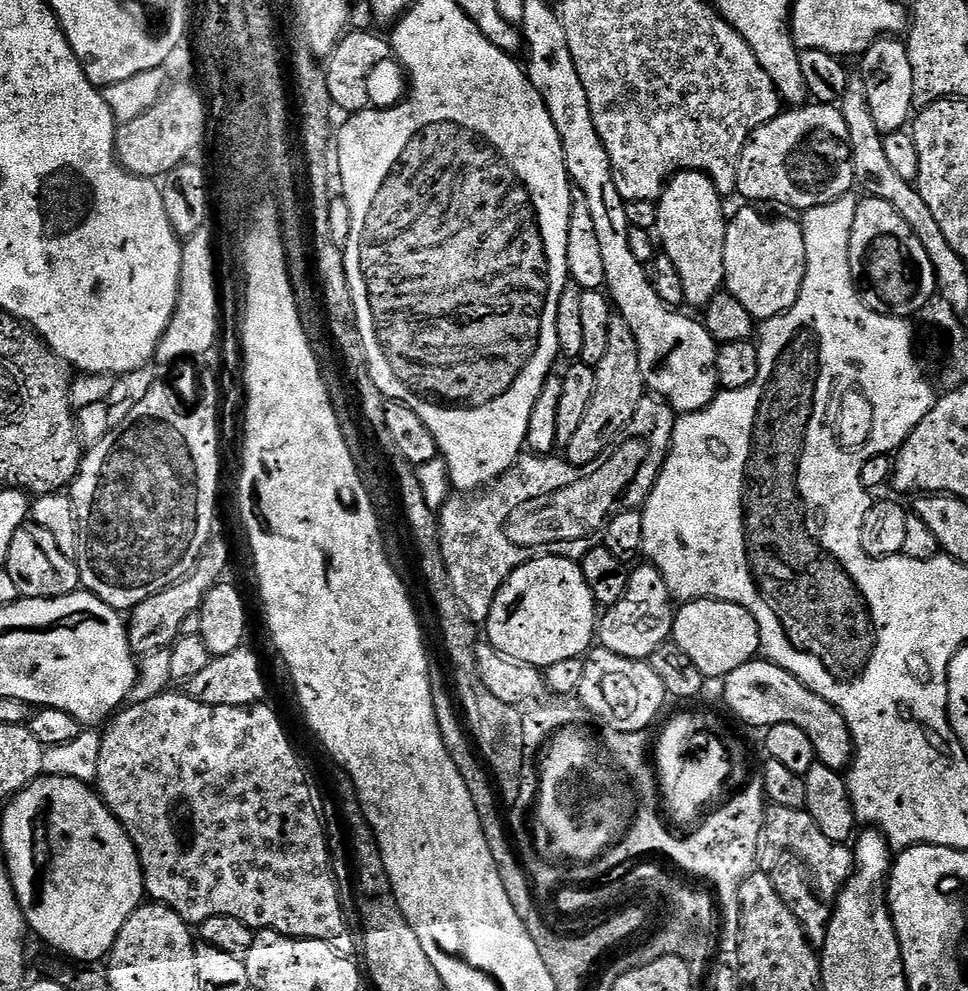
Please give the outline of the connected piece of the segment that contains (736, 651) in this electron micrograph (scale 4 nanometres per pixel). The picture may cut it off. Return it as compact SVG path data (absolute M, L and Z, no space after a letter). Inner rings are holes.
M690 600L681 603L672 617L671 643L687 654L690 662L702 670L705 678L729 676L738 666L757 659L761 651L760 631L754 614L740 604L725 600Z

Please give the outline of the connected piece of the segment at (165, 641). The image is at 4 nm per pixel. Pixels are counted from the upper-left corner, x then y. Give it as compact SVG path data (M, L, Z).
M213 538L204 548L204 552L200 556L200 563L188 575L182 577L176 584L163 588L158 594L146 598L138 607L131 609L132 624L130 620L127 629L128 641L133 653L137 657L143 658L163 648L171 649L172 645L181 637L182 621L190 614L200 611L206 594L223 577L220 575L227 568L228 544L224 540Z

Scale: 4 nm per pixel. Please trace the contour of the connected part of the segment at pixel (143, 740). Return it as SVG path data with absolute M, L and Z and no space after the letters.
M173 690L164 691L160 696L154 697L142 705L127 705L123 710L117 711L111 723L103 729L100 738L100 753L98 754L98 774L94 781L95 787L99 791L101 800L104 801L104 805L116 815L120 825L126 830L126 834L131 838L132 844L136 848L136 853L140 859L140 869L144 875L145 893L155 903L165 904L166 907L173 908L189 926L199 926L206 918L214 918L214 914L230 914L230 918L238 918L238 922L246 922L246 926L250 926L253 930L277 932L283 936L292 936L296 940L321 940L330 946L334 946L334 950L338 950L343 956L352 956L354 952L352 950L352 932L348 929L347 922L344 921L344 908L340 905L340 888L336 885L335 874L332 873L332 852L328 849L328 836L324 833L324 824L320 821L319 810L316 809L316 796L312 793L312 784L308 781L308 776L304 773L304 768L300 765L295 750L292 749L292 740L288 737L288 732L284 729L279 714L274 709L267 708L266 705L267 703L261 702L251 704L247 708L242 706L206 706L202 702L190 698L183 691L173 692Z

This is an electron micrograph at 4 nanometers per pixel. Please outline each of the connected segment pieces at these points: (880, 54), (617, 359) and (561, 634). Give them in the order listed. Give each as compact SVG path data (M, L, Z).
M900 38L882 39L868 47L859 64L874 126L885 134L901 131L914 116L914 70L910 70L907 43Z
M619 314L613 315L610 322L610 339L606 345L606 354L602 362L598 362L594 367L596 370L594 398L590 398L590 406L586 410L586 415L582 417L582 423L574 433L574 438L570 438L570 442L566 445L566 459L575 468L601 459L609 451L610 445L624 431L630 418L634 418L638 402L642 402L642 398L646 395L642 366L638 366L638 342L634 342L630 326L626 326L626 322Z
M539 556L514 570L498 590L487 628L487 643L502 654L546 670L554 662L581 658L593 647L598 636L598 605L577 561L564 556Z

